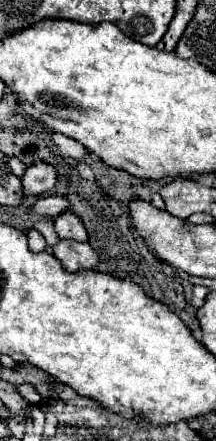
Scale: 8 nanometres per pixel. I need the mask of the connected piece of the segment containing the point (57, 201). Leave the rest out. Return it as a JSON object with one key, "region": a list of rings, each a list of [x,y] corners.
{"region":[[[48,195],[48,197],[40,197],[34,207],[32,207],[32,213],[40,215],[40,217],[48,217],[48,219],[54,219],[58,215],[62,215],[64,211],[70,209],[70,201],[62,195]]]}

